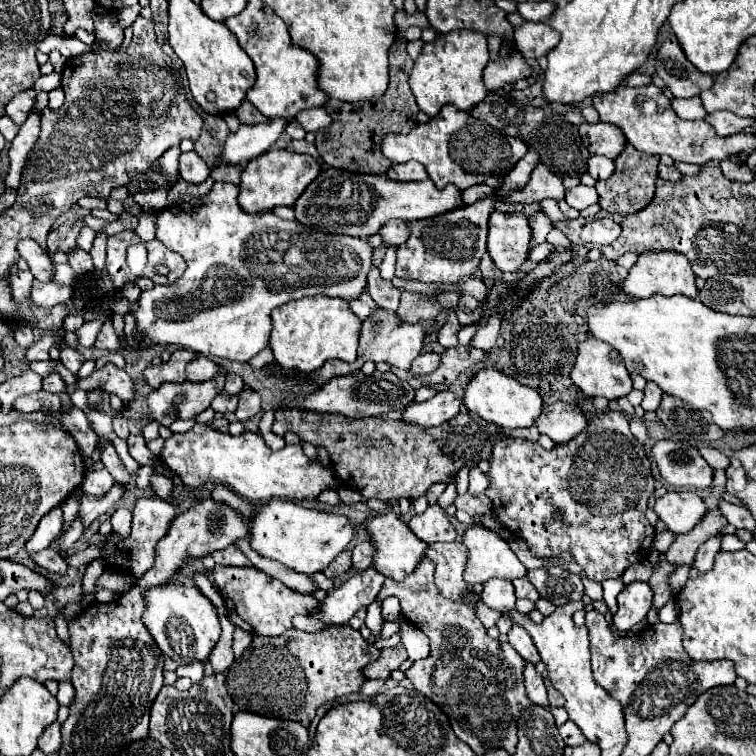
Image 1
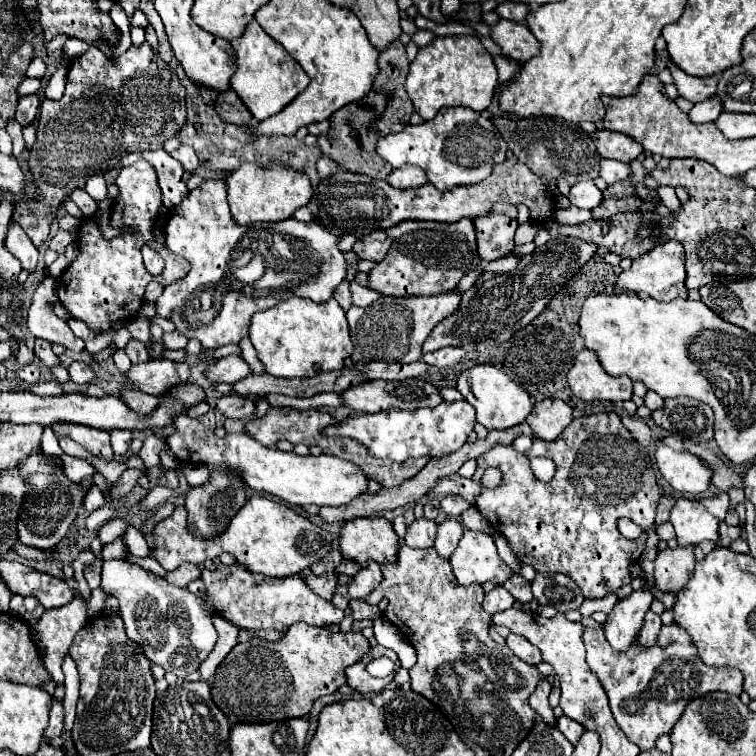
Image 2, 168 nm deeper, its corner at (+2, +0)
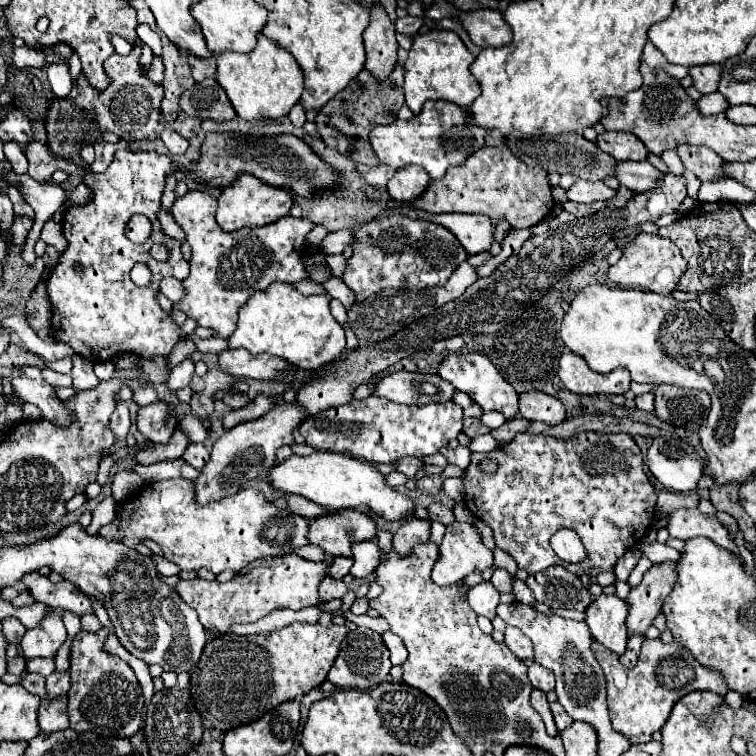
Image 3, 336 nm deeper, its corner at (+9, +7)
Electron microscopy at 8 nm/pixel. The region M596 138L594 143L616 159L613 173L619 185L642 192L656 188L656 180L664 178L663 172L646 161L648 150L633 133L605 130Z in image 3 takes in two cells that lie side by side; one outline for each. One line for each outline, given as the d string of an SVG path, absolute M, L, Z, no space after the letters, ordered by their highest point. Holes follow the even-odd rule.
M605 130L596 138L594 143L616 161L643 161L648 155L645 145L633 133Z
M646 160L616 161L613 173L619 185L638 192L656 188L656 180L664 178L664 173Z

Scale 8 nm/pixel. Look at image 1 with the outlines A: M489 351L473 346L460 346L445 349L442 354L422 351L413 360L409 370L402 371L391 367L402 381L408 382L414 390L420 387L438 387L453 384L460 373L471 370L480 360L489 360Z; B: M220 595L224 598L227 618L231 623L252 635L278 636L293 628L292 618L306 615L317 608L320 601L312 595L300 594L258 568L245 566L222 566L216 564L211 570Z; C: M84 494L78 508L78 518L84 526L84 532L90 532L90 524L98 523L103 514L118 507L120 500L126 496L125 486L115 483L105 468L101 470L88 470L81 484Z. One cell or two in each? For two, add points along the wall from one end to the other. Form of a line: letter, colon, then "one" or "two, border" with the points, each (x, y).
A: two, border (439, 355), (439, 363), (433, 371), (425, 375), (415, 375), (408, 371)
B: one
C: two, border (115, 483), (101, 495), (88, 493), (84, 495)

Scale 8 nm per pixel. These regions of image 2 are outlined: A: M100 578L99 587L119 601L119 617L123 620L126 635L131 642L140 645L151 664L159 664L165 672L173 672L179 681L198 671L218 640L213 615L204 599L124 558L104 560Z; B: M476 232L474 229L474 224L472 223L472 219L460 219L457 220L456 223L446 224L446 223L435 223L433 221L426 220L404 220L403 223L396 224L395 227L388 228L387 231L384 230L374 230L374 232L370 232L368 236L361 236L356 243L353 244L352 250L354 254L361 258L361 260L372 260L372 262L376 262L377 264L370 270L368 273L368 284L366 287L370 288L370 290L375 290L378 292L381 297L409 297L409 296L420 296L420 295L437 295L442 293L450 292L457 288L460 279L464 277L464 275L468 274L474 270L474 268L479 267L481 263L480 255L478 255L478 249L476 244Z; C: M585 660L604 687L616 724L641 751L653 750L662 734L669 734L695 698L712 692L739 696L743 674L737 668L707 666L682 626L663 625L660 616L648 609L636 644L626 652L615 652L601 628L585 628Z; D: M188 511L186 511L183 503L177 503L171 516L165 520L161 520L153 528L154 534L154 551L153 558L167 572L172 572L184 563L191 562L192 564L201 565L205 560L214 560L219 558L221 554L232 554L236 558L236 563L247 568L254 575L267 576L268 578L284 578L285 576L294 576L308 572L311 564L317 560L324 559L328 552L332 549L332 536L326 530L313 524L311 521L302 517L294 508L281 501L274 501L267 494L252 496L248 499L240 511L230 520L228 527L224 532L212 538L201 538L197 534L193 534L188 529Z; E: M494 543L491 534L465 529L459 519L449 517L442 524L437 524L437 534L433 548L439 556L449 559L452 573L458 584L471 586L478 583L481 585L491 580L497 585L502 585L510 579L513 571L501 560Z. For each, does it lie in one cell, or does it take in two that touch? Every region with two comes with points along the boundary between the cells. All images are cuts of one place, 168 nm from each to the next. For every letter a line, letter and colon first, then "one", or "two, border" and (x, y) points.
A: one
B: two, border (386, 231), (385, 233), (391, 240), (391, 243), (384, 257), (376, 262)
C: two, border (662, 624), (655, 641), (650, 647), (642, 648), (638, 642)
D: one
E: two, border (464, 528), (459, 542), (449, 556), (449, 559)

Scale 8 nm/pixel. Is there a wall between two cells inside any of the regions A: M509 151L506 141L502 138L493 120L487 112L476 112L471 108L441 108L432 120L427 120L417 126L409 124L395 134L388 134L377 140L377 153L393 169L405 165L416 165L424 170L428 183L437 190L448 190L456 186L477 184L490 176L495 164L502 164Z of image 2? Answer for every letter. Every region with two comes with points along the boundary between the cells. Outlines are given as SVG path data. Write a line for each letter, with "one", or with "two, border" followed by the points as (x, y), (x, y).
A: one

